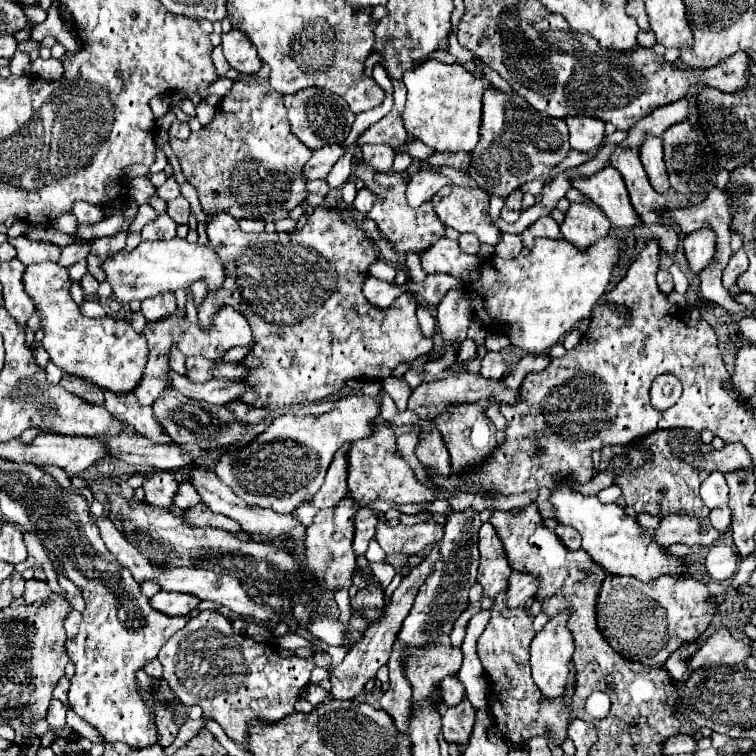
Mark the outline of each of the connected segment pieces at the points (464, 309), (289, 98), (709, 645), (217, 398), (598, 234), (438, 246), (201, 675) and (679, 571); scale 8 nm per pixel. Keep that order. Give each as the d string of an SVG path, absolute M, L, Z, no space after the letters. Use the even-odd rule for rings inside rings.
M453 287L453 291L447 291L445 299L441 299L437 307L437 323L445 345L451 341L463 341L467 337L467 325L471 317L473 311L469 311L469 293L457 287Z
M311 87L293 95L285 95L285 107L293 135L309 149L321 149L327 143L343 143L351 131L351 123L355 121L349 105L339 95L321 87Z
M717 629L711 637L707 637L705 645L687 661L687 671L699 669L709 663L723 663L723 665L739 665L751 655L751 645L743 643L727 629Z
M171 371L171 385L173 389L181 391L191 399L199 399L211 405L229 405L241 399L243 391L249 391L249 383L241 381L207 381L207 383L193 383L187 377L177 375Z
M593 201L587 203L571 203L565 213L565 221L561 225L561 233L565 241L571 241L579 249L587 249L597 239L605 237L611 229L607 215L597 209Z
M447 237L439 239L433 247L421 253L421 265L427 273L447 273L463 283L473 283L479 279L483 259L479 255L463 253L457 241Z
M201 611L197 617L189 619L187 625L161 647L157 657L163 665L163 679L169 683L175 697L183 705L199 705L203 715L213 717L239 747L243 747L247 741L247 723L251 719L279 721L295 711L293 705L301 697L303 687L309 683L311 671L315 667L313 661L331 661L325 651L315 651L309 659L295 655L283 659L269 643L257 643L247 635L233 633L231 621L219 611Z
M573 481L561 483L551 495L551 503L555 505L555 519L561 525L571 525L581 533L583 537L581 547L591 555L591 559L599 567L603 567L611 575L629 575L643 583L659 579L661 575L671 575L671 577L689 575L685 559L669 555L653 539L653 529L641 527L633 517L629 517L617 505L603 505L597 497L585 497L573 491L571 485Z

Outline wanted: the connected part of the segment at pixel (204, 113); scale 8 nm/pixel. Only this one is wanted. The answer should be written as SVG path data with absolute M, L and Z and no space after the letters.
M201 101L201 103L197 105L197 119L201 121L201 125L209 125L211 119L213 119L213 115L215 115L215 107L207 105L205 101Z

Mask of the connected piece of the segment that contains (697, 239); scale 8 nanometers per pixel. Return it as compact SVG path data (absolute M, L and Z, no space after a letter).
M699 229L695 233L689 233L683 239L685 257L689 263L691 273L699 275L713 259L715 255L715 235L709 229Z

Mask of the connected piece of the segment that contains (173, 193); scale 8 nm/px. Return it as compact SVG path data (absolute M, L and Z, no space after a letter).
M169 177L169 179L157 189L157 195L159 195L161 199L167 199L167 203L169 203L169 201L173 201L175 197L179 197L179 185L175 183L173 177Z

